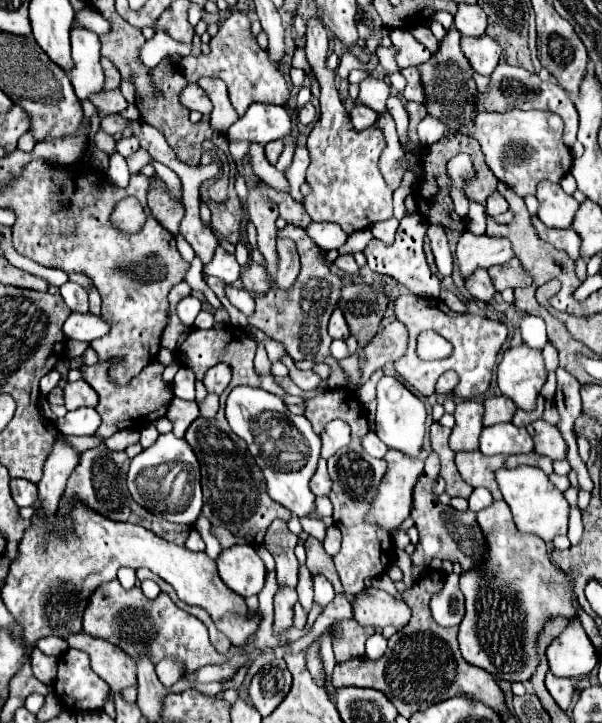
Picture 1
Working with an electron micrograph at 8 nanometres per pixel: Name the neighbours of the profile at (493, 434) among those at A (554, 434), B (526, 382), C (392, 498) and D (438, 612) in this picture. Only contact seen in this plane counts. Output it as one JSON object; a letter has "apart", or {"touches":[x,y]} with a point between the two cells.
{"A":{"touches":[531,437]},"B":"apart","C":"apart","D":"apart"}

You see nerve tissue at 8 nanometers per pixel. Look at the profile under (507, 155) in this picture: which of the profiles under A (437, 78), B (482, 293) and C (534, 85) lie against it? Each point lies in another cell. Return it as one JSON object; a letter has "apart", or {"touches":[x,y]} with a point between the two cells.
{"A":{"touches":[474,124]},"B":"apart","C":{"touches":[535,109]}}

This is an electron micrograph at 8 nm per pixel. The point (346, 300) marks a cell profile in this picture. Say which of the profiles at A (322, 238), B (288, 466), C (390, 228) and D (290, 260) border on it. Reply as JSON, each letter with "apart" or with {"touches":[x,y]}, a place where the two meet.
{"A":"apart","B":"apart","C":"apart","D":"apart"}

